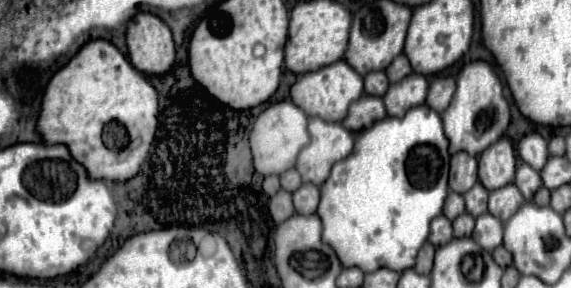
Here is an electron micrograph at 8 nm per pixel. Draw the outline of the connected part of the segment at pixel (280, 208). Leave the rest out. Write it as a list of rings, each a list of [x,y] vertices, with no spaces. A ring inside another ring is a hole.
[[[280,189],[274,197],[270,197],[268,209],[270,209],[270,215],[272,215],[274,223],[284,223],[286,219],[290,219],[290,215],[294,215],[292,195],[288,191]]]

